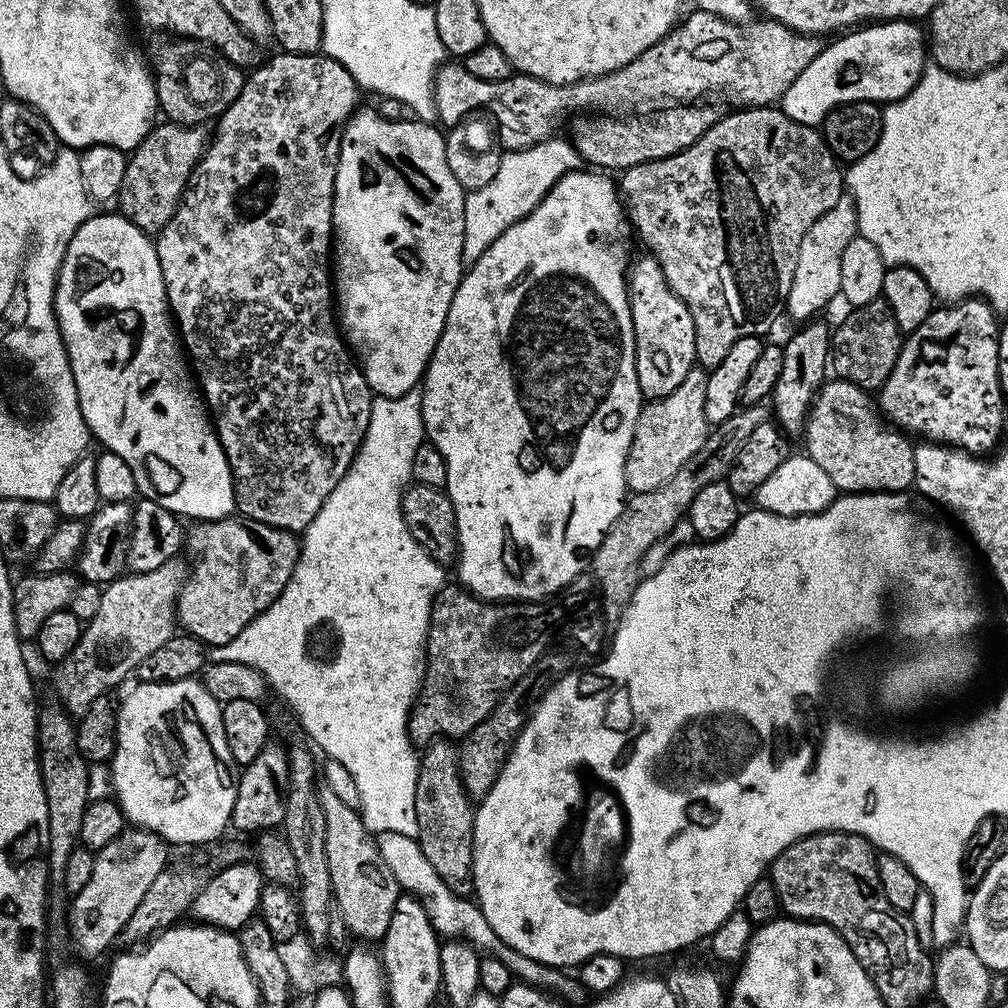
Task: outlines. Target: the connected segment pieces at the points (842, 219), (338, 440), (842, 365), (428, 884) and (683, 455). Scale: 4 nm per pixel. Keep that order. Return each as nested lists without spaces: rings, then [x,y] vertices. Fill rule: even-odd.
[[[842,198],[802,238],[802,246],[798,250],[798,262],[794,266],[794,278],[790,282],[790,290],[784,303],[786,312],[796,320],[804,322],[815,317],[818,311],[830,303],[840,293],[842,282],[842,250],[858,235],[856,227],[856,206],[851,199]]]
[[[281,51],[280,56],[276,56],[269,62],[265,68],[257,67],[256,73],[253,76],[249,75],[245,79],[242,90],[238,94],[238,98],[234,98],[234,102],[221,114],[215,121],[214,135],[211,137],[210,143],[204,150],[204,155],[200,157],[200,161],[196,164],[196,169],[192,172],[192,177],[188,179],[188,186],[184,189],[184,199],[176,208],[175,214],[170,218],[170,222],[166,222],[166,226],[155,237],[156,253],[158,254],[158,262],[162,266],[162,278],[164,279],[164,293],[168,296],[168,307],[174,317],[174,323],[178,329],[178,335],[182,341],[183,347],[186,349],[187,359],[190,361],[191,367],[194,369],[195,379],[198,381],[198,387],[208,405],[210,419],[216,430],[216,437],[220,440],[222,450],[226,454],[226,462],[230,466],[230,474],[232,475],[232,485],[236,491],[236,506],[239,515],[245,521],[251,522],[253,525],[265,524],[271,528],[281,528],[293,534],[303,533],[305,528],[310,526],[310,522],[314,522],[314,518],[318,514],[318,510],[322,510],[322,506],[326,502],[326,498],[330,498],[330,494],[334,490],[334,486],[338,486],[338,482],[348,473],[348,467],[352,465],[352,460],[356,456],[356,451],[360,449],[360,443],[364,441],[364,435],[368,429],[370,422],[370,414],[372,413],[372,402],[374,393],[369,388],[364,373],[357,361],[354,359],[353,353],[350,351],[339,327],[337,317],[334,315],[334,284],[330,279],[330,249],[334,244],[332,234],[332,199],[334,198],[334,164],[328,160],[328,143],[343,129],[351,118],[353,112],[357,111],[358,105],[361,103],[361,89],[358,87],[356,80],[352,74],[346,70],[346,66],[342,66],[334,58],[323,54],[309,54],[303,56],[297,52]]]
[[[883,298],[870,302],[861,308],[852,308],[849,316],[841,322],[830,336],[830,368],[839,379],[850,382],[865,390],[879,390],[890,378],[894,366],[898,362],[902,333],[898,322],[894,322],[894,314],[890,314],[890,306]]]
[[[386,832],[379,837],[378,847],[380,856],[390,866],[390,874],[394,874],[401,889],[407,895],[419,900],[422,910],[426,910],[426,918],[430,918],[430,926],[437,936],[448,942],[471,944],[481,953],[498,958],[519,983],[530,984],[534,988],[555,994],[564,1002],[567,1000],[572,1004],[579,1002],[580,992],[582,993],[581,985],[573,977],[572,981],[568,974],[561,969],[552,968],[549,964],[542,962],[534,962],[534,958],[526,958],[526,954],[518,954],[518,950],[504,944],[502,938],[498,938],[498,934],[494,934],[490,922],[486,922],[486,914],[475,899],[456,895],[450,890],[450,886],[446,886],[446,882],[442,882],[442,878],[438,878],[434,866],[430,866],[430,862],[426,858],[426,854],[422,854],[419,840],[402,834]]]
[[[694,366],[676,390],[657,400],[648,400],[641,407],[624,467],[624,483],[629,493],[657,489],[706,442],[710,425],[704,413],[705,379],[705,369]]]

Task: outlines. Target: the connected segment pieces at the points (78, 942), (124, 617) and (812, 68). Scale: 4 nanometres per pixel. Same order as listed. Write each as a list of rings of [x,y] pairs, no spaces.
[[[125,830],[117,840],[95,853],[90,882],[71,897],[72,909],[66,918],[70,944],[77,957],[92,960],[117,943],[120,931],[130,922],[130,914],[138,910],[138,902],[146,898],[146,890],[150,890],[154,878],[169,867],[168,851],[169,845],[155,832]]]
[[[180,558],[168,560],[158,566],[158,570],[121,575],[103,589],[98,614],[83,625],[78,646],[74,646],[72,653],[54,668],[56,688],[60,691],[58,696],[69,713],[82,714],[100,696],[111,693],[111,688],[118,687],[128,675],[131,677],[142,658],[154,654],[158,646],[170,642],[170,638],[177,635],[176,599],[186,579],[186,564],[182,561]]]
[[[888,18],[883,22],[872,22],[867,26],[857,27],[836,38],[841,40],[836,40],[833,44],[825,43],[818,58],[814,58],[814,62],[810,62],[806,70],[802,70],[798,78],[794,78],[794,82],[790,82],[782,98],[782,111],[799,124],[820,126],[823,125],[828,112],[834,110],[837,104],[853,104],[859,100],[901,100],[920,81],[920,75],[926,67],[926,36],[922,28],[920,33],[920,28],[916,24],[919,23],[908,18]]]

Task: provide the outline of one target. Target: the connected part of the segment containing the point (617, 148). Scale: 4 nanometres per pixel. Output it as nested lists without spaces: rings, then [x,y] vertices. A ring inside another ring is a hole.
[[[680,104],[676,110],[676,132],[656,132],[656,120],[644,114],[632,114],[627,118],[601,115],[597,118],[592,114],[580,114],[571,121],[572,136],[570,142],[576,147],[585,165],[596,170],[616,168],[623,170],[633,168],[646,162],[654,162],[662,158],[670,158],[684,149],[688,149],[716,124],[717,112],[706,108],[701,110],[698,104]],[[648,116],[648,117],[644,117]],[[593,164],[593,165],[592,165]]]

